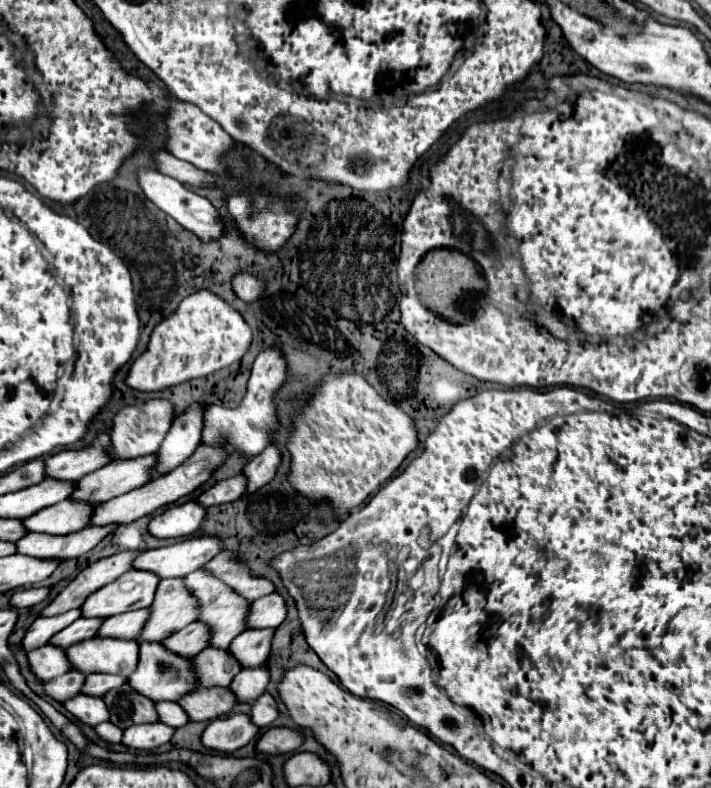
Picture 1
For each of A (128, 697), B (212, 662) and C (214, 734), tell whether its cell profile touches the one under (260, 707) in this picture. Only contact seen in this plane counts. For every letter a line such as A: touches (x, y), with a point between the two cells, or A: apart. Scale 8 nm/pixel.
A: apart
B: apart
C: touches (255, 723)

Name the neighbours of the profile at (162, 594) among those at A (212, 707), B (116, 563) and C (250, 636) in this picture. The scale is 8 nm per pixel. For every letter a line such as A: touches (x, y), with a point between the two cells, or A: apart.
A: apart
B: apart
C: apart

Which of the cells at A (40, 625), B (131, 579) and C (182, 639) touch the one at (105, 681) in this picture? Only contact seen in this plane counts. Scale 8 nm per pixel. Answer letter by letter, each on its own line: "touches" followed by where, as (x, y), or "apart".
A: apart
B: apart
C: apart

